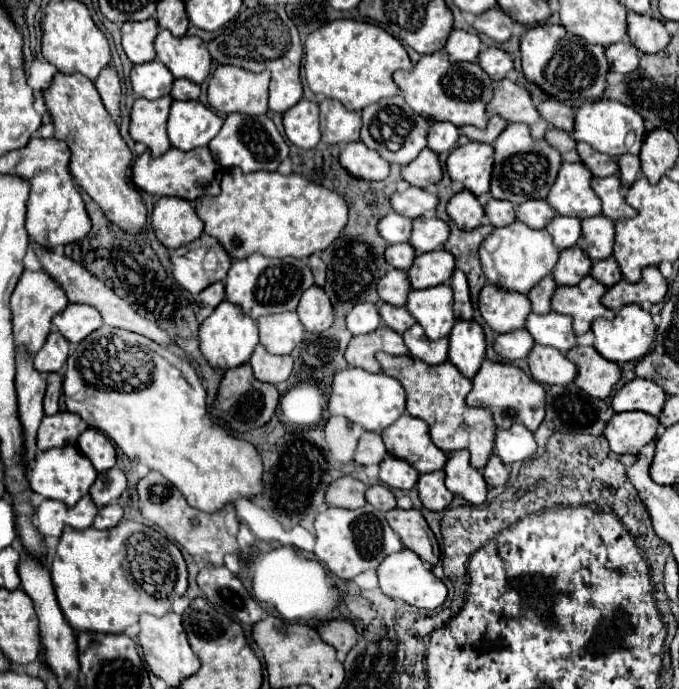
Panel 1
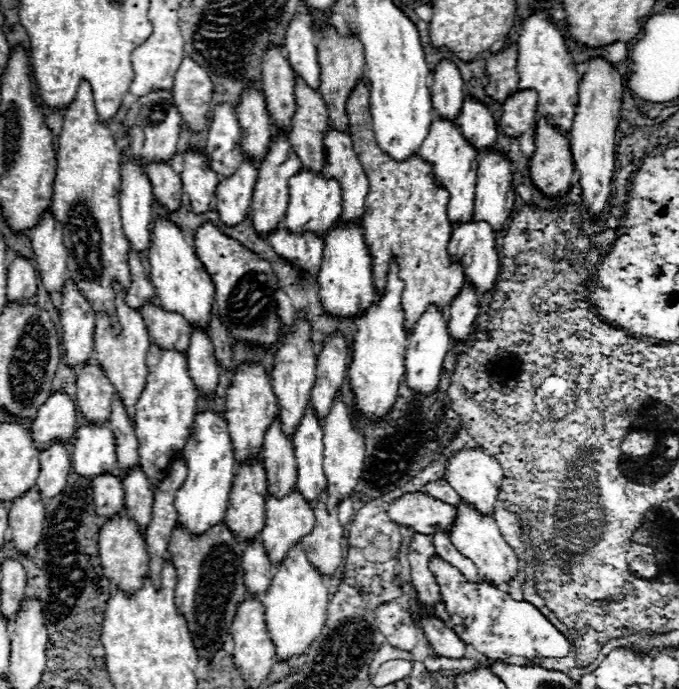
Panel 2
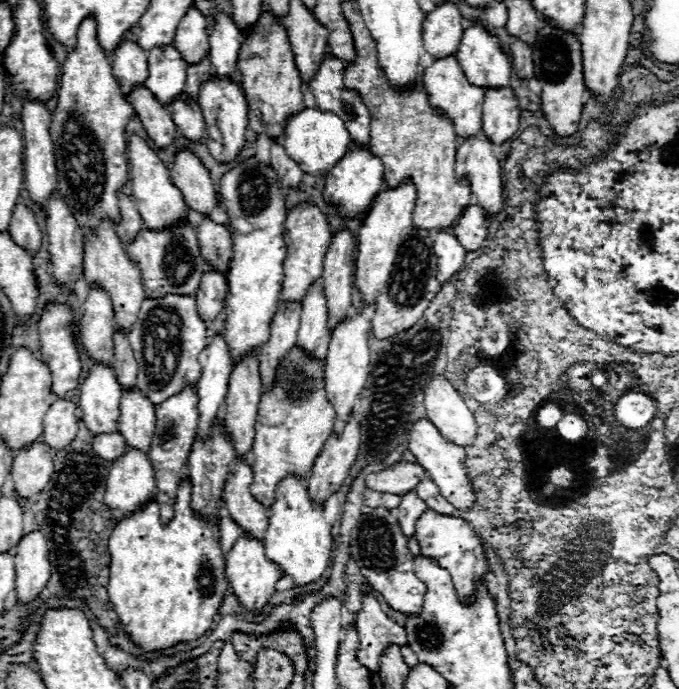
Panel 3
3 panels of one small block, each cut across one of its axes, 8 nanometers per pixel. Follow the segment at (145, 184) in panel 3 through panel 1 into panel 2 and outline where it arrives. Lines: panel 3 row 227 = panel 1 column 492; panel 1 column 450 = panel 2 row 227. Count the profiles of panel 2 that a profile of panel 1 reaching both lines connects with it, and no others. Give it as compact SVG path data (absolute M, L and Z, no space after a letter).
M160 216L154 222L148 260L150 260L150 280L156 288L156 296L160 304L164 304L164 308L172 312L182 312L188 324L200 324L204 330L208 330L212 316L212 302L214 302L214 284L204 264L198 260L194 246L190 246L184 240L182 230L166 216Z

